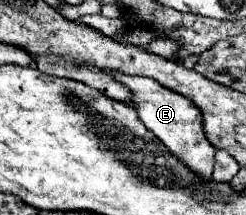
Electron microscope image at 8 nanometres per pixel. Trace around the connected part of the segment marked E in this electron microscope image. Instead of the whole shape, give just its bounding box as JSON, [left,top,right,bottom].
[106,71,216,179]

